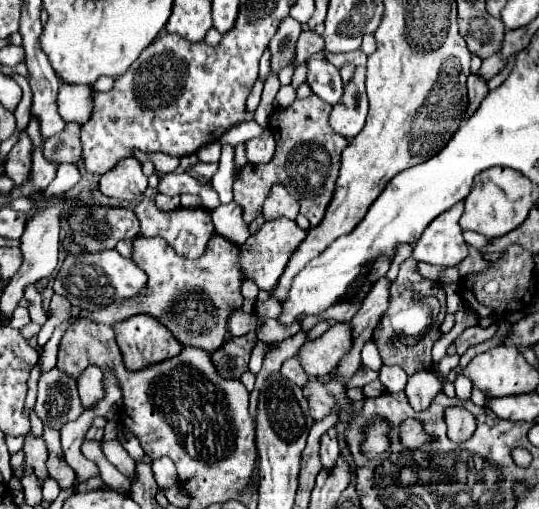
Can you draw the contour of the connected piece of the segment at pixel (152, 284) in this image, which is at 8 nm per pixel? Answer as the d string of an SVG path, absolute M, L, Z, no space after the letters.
M213 234L205 254L197 260L187 260L179 258L179 254L175 254L175 250L171 250L171 246L167 246L163 238L137 236L133 240L131 260L137 266L141 266L149 276L143 294L137 294L135 298L125 298L123 302L111 302L111 306L103 306L99 310L81 310L79 316L59 324L39 356L41 374L55 368L59 340L67 332L67 326L71 326L71 322L79 318L113 326L135 314L149 314L155 316L161 324L165 324L175 334L175 338L185 346L197 346L207 352L215 352L223 344L227 336L227 318L235 308L243 304L241 284L245 278L239 266L239 246L235 246L233 242L219 234Z

